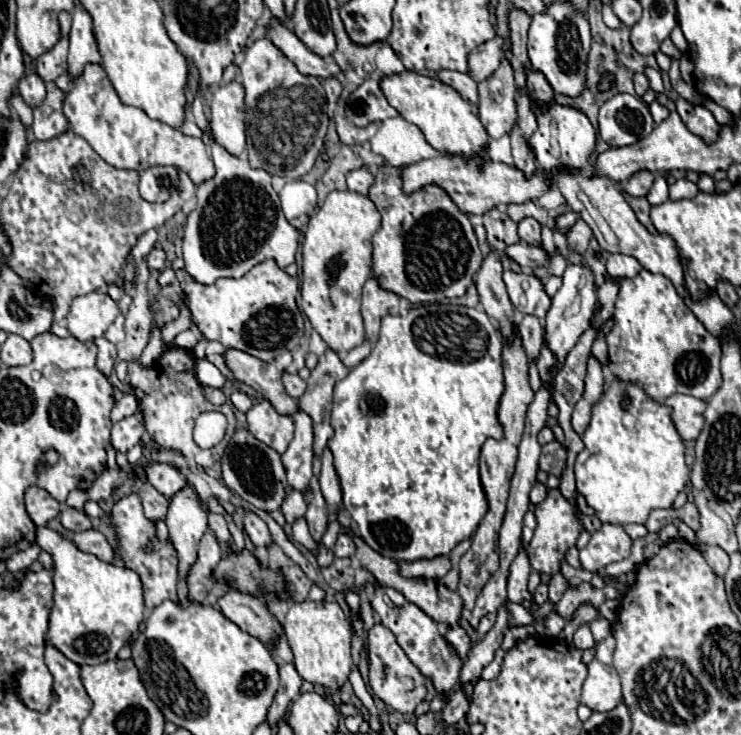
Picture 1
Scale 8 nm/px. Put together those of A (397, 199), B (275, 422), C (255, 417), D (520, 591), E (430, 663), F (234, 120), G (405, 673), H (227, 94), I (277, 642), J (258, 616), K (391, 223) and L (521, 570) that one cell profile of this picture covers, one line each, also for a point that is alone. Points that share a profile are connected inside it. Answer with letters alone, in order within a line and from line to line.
A K
B C
D L
E
F H
G
I J

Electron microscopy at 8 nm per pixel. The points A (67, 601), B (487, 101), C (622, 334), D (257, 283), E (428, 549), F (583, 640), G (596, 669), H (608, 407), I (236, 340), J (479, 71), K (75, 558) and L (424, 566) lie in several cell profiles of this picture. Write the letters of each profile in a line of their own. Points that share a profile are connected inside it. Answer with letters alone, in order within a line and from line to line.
A K
B
C
D I
E
F
G
H
J
L

